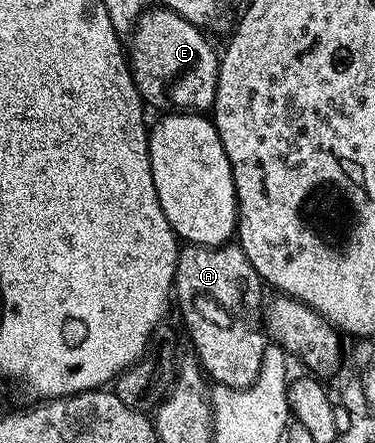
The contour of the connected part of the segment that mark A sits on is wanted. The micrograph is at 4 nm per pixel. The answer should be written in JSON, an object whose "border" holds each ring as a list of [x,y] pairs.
{"border":[[[238,244],[222,246],[192,246],[184,245],[179,251],[177,268],[175,269],[175,284],[173,287],[173,302],[183,316],[187,325],[187,334],[195,348],[194,357],[203,368],[203,373],[212,383],[229,388],[245,388],[257,380],[257,372],[261,372],[261,360],[269,339],[261,325],[260,307],[264,305],[264,283],[259,273],[249,264],[249,256]]]}

